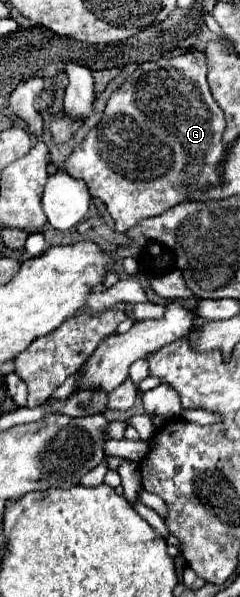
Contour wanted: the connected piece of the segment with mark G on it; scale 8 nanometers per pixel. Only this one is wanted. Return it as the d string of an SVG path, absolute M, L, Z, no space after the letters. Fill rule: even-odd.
M188 51L180 57L158 59L140 63L128 81L124 81L108 99L102 121L88 131L84 141L74 147L66 159L66 173L86 181L90 195L98 197L112 219L116 221L116 231L126 233L136 227L142 219L160 215L170 207L190 203L196 189L204 191L206 185L220 185L218 167L224 159L224 113L214 101L206 83L206 59L202 51ZM152 129L162 131L156 135ZM162 137L174 139L174 147L162 141Z

